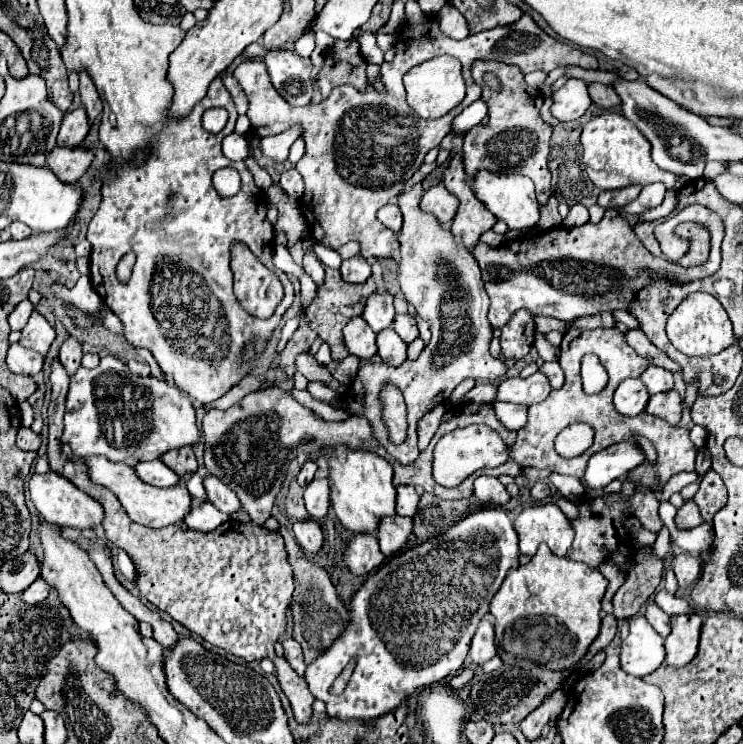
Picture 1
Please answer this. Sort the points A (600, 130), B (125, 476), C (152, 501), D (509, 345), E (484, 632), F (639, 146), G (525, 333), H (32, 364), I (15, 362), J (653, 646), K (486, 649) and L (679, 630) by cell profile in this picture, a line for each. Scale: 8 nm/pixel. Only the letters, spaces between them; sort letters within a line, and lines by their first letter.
A F
B C
D G
E K
H I
J
L

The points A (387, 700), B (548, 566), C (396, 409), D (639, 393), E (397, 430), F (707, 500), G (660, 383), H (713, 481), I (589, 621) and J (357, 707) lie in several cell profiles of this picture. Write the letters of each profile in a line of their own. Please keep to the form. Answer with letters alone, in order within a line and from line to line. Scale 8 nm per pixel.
A J
B I
C E
D
F H
G

